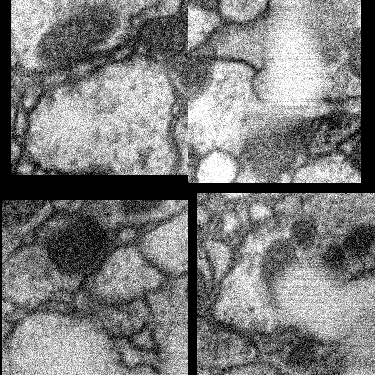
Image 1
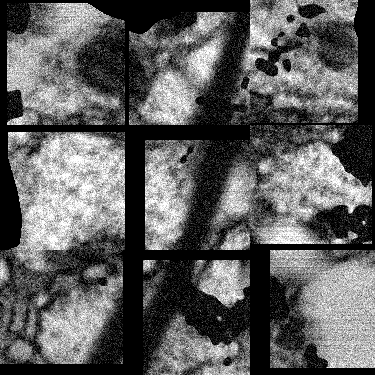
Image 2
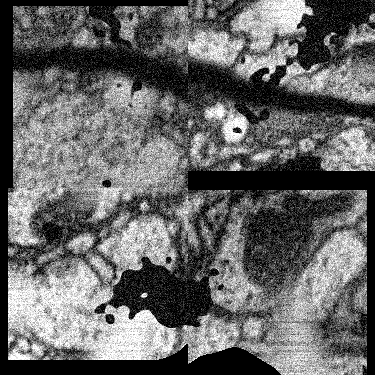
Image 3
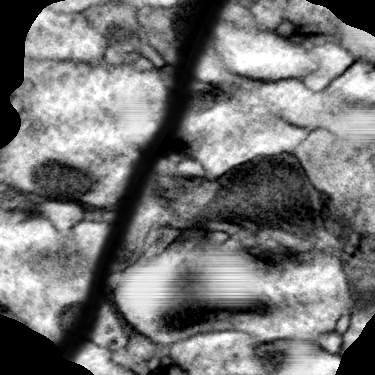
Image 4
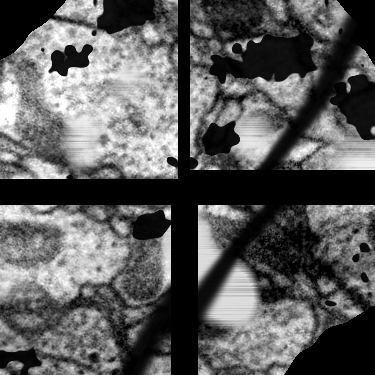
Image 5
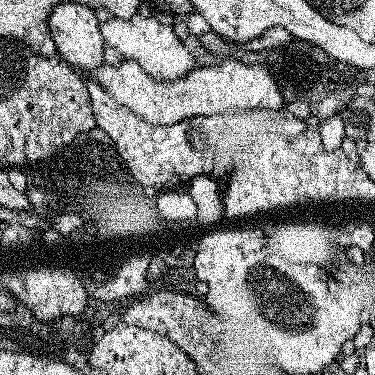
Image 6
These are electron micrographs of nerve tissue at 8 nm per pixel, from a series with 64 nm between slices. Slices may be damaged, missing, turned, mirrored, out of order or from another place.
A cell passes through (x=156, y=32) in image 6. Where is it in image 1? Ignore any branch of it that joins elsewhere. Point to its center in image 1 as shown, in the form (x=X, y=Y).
(x=175, y=245)

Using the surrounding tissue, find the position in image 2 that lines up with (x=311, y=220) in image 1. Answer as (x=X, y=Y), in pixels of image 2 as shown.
(x=270, y=197)

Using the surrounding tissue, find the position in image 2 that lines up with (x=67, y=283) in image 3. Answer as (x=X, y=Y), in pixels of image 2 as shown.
(x=88, y=317)

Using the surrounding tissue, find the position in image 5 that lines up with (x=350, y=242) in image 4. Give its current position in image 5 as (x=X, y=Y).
(x=326, y=284)

